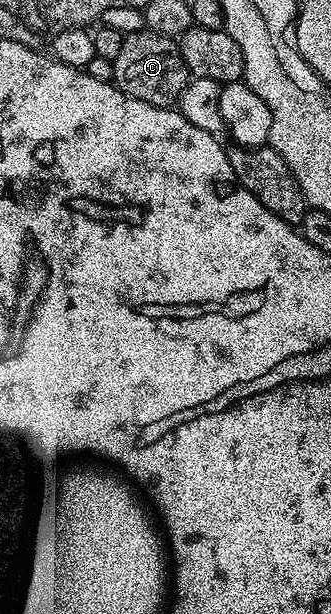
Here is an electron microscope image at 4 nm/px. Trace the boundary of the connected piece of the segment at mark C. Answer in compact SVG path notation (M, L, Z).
M142 31L130 33L123 39L123 48L112 61L114 67L113 84L126 97L134 97L143 103L162 107L176 106L181 92L191 80L188 67L183 63L181 46L172 37Z

